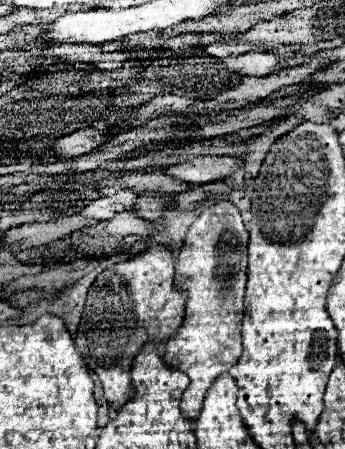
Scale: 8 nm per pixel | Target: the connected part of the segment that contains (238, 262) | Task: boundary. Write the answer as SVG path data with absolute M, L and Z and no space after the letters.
M216 202L200 212L176 256L176 284L188 290L186 314L178 332L164 346L166 364L182 370L190 378L180 408L194 420L202 410L202 400L216 376L230 370L242 354L240 322L244 312L244 286L248 264L248 232L240 210L232 202Z

